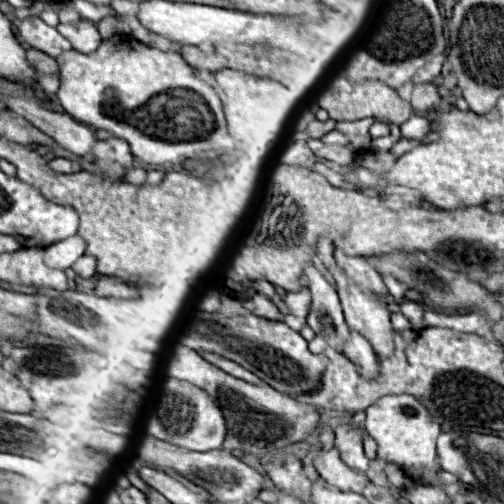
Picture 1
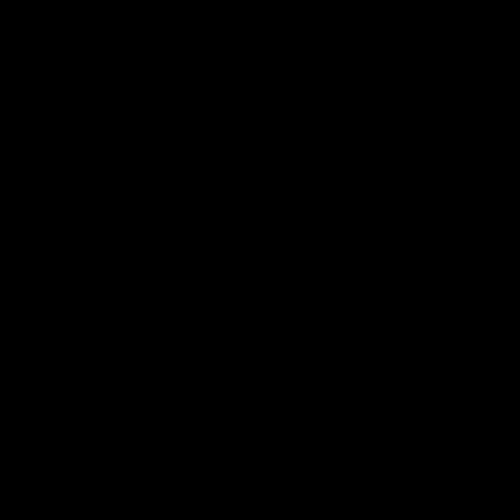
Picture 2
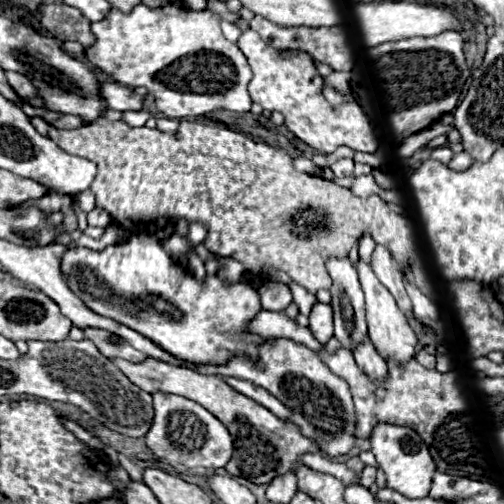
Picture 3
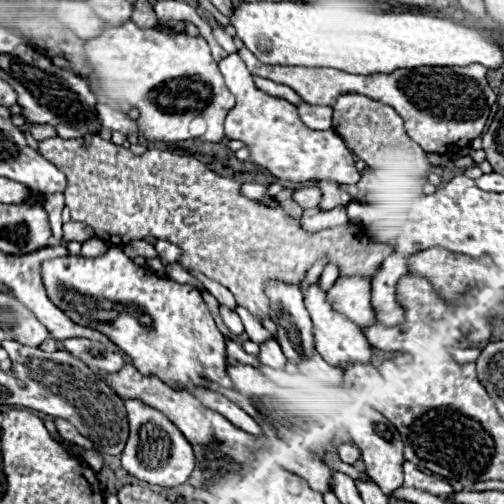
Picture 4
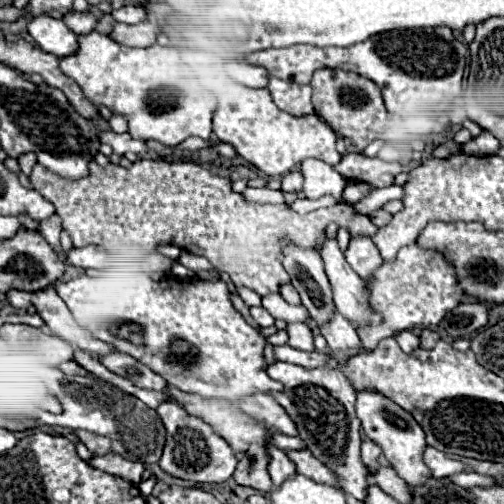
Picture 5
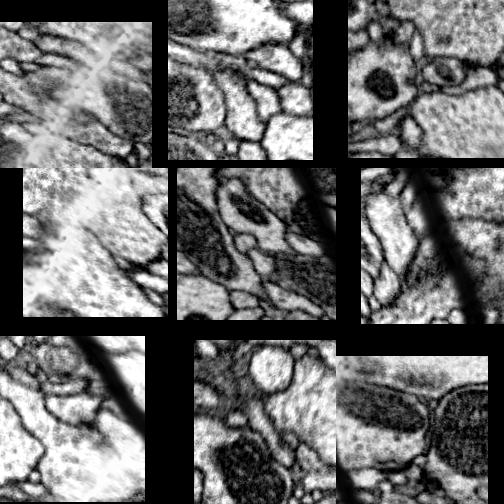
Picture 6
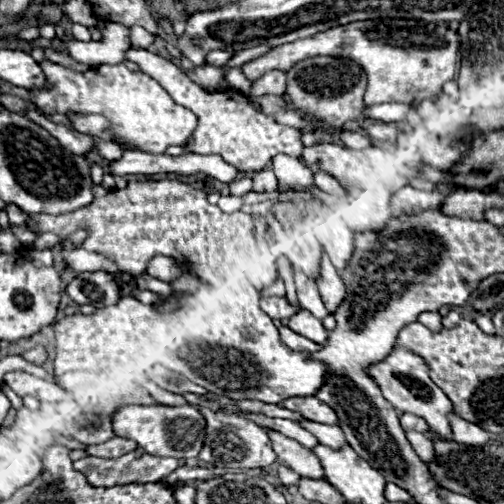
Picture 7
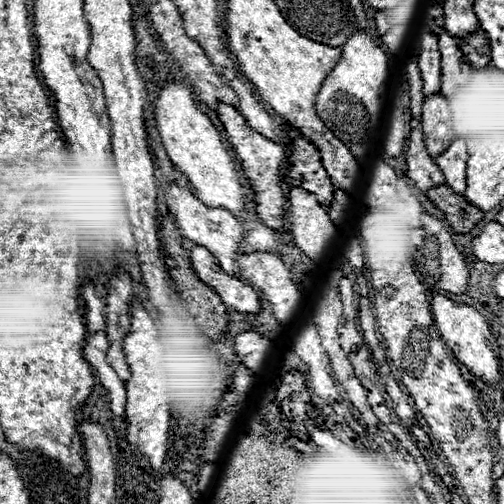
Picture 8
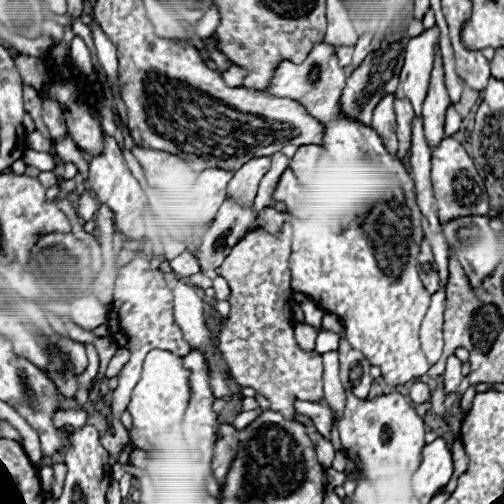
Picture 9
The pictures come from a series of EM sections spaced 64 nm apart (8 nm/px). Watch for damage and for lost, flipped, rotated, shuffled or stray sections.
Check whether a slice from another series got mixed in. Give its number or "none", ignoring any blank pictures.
8

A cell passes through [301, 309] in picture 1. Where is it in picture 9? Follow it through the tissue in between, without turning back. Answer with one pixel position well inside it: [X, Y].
[303, 163]

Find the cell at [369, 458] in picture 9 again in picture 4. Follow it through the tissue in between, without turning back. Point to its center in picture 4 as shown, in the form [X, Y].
[22, 229]

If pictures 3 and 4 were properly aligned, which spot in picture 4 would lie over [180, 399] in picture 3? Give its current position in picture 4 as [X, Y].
[149, 407]

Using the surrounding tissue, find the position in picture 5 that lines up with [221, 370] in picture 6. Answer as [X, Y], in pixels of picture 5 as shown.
[0, 29]

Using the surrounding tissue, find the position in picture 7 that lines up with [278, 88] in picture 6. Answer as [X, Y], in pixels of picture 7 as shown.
[314, 427]

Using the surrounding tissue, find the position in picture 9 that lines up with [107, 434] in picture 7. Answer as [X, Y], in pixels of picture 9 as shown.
[499, 301]

